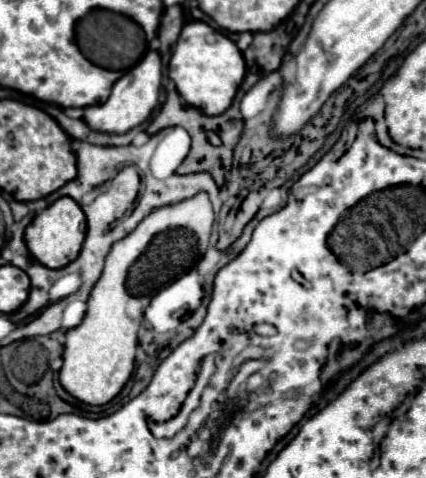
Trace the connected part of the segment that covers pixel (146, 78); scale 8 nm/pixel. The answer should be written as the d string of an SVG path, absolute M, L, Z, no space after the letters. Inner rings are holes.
M148 51L144 59L134 65L128 73L124 73L112 87L112 95L108 97L106 103L102 105L92 105L84 109L84 121L88 127L94 131L104 131L104 133L126 133L132 127L144 123L152 109L158 103L158 93L160 93L160 81L162 81L162 61L158 51Z

